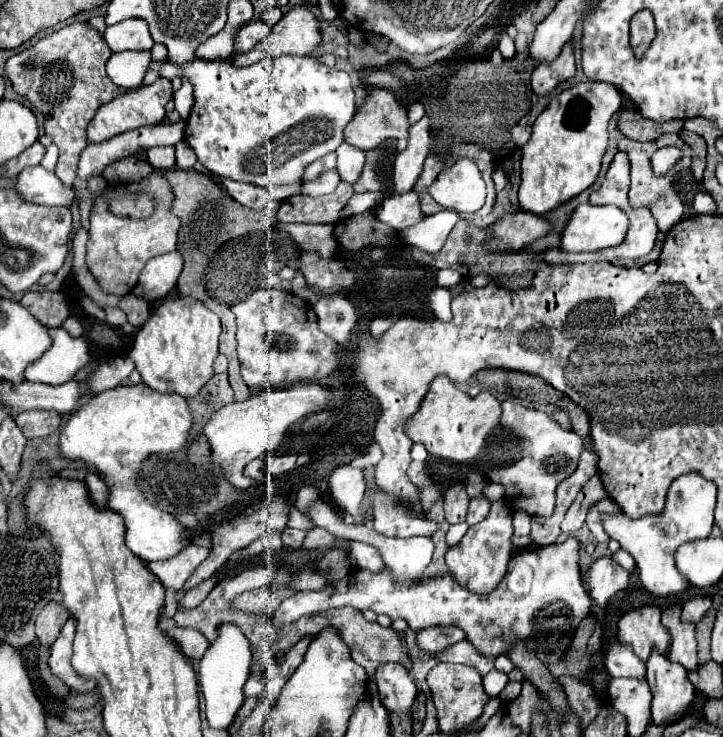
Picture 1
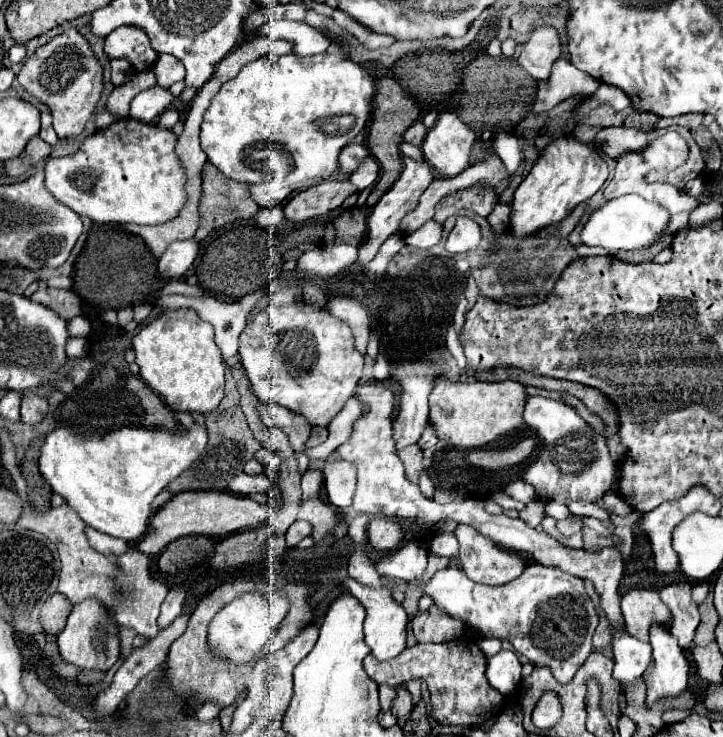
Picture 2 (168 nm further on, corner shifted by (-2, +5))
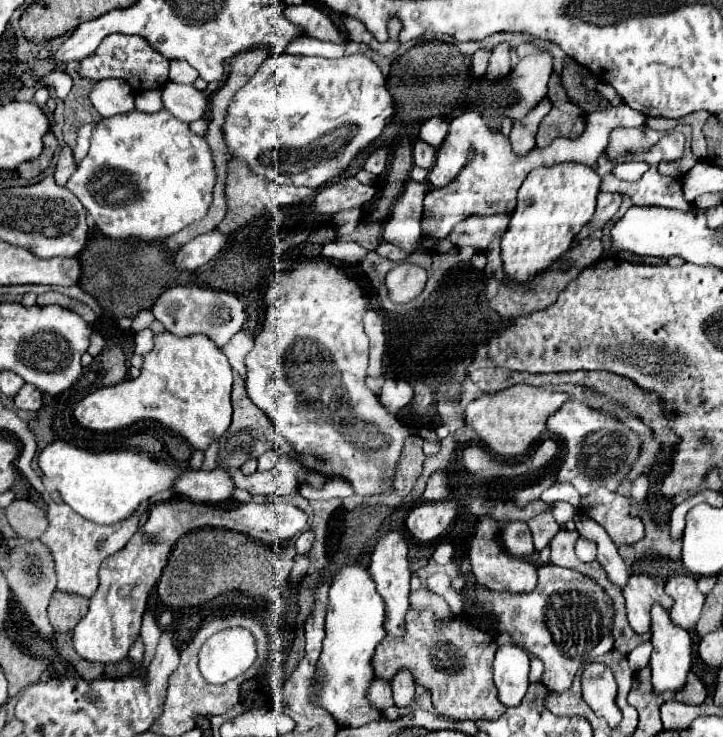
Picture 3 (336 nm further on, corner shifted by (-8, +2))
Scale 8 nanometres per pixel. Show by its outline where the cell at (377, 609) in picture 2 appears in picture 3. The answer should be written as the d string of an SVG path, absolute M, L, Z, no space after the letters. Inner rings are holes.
M391 531L387 535L383 535L377 541L377 547L371 555L371 577L377 585L377 593L383 597L385 601L385 631L391 635L401 637L405 631L405 613L409 609L409 581L411 581L411 569L409 569L409 559L407 559L407 543L403 541L403 537L397 531Z

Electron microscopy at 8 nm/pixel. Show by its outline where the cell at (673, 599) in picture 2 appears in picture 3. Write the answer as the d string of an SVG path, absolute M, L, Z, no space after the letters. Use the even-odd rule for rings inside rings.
M675 575L665 583L667 595L673 597L673 607L669 611L671 621L687 631L691 631L703 609L703 593L697 589L693 575Z

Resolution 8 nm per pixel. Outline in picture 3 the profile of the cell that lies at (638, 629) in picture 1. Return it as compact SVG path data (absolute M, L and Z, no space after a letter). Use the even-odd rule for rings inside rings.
M629 575L629 581L623 589L627 601L629 625L635 633L647 633L651 629L651 605L659 603L667 611L673 605L673 599L665 593L665 581L661 577L649 575Z

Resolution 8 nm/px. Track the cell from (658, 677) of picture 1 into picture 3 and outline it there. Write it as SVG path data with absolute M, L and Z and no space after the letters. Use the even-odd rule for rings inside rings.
M653 605L651 609L651 643L653 643L653 653L651 653L651 671L653 671L653 689L655 693L673 693L679 691L685 685L687 673L691 669L691 637L685 629L673 625L669 613L661 605Z

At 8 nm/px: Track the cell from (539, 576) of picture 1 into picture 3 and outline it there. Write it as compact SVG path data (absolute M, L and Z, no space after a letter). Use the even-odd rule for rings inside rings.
M553 563L539 567L539 583L531 593L521 593L521 595L497 593L497 591L489 591L483 585L477 585L475 595L477 595L479 607L483 607L487 613L499 617L499 621L497 621L499 631L509 633L513 643L517 643L519 647L523 647L525 651L529 651L531 655L535 655L543 661L545 671L543 671L541 681L549 691L557 691L557 693L567 691L569 685L573 683L577 669L587 659L593 661L595 657L613 649L613 635L611 635L613 603L609 601L609 597L601 585L597 585L593 579L589 579L589 577L585 577L573 569L559 567Z

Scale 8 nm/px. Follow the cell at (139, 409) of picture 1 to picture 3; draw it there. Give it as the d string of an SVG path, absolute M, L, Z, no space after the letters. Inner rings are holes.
M53 441L43 449L39 455L39 467L43 475L55 483L61 499L71 509L75 509L81 517L101 525L113 525L131 517L141 501L169 489L173 485L173 479L183 473L177 463L155 461L141 451L115 451L95 455L65 441Z

